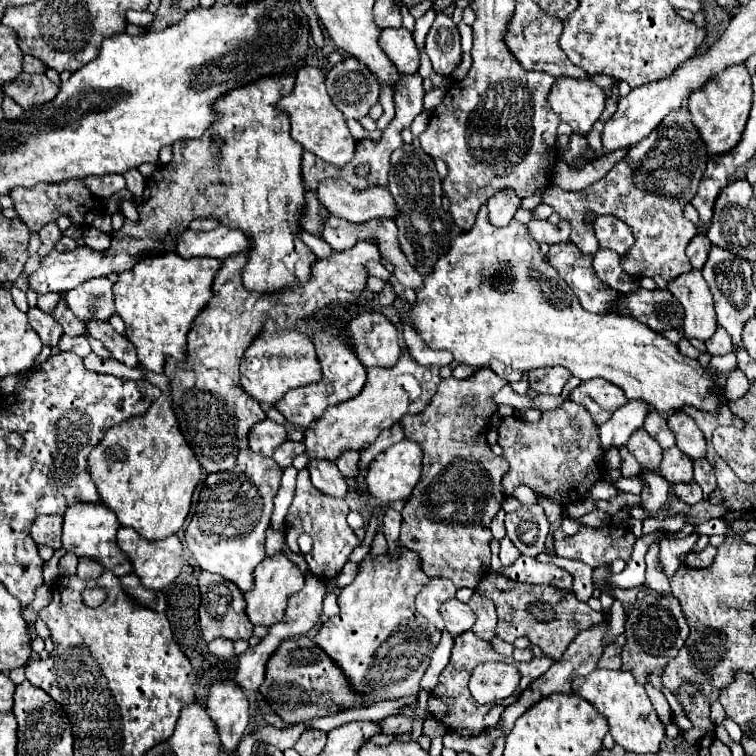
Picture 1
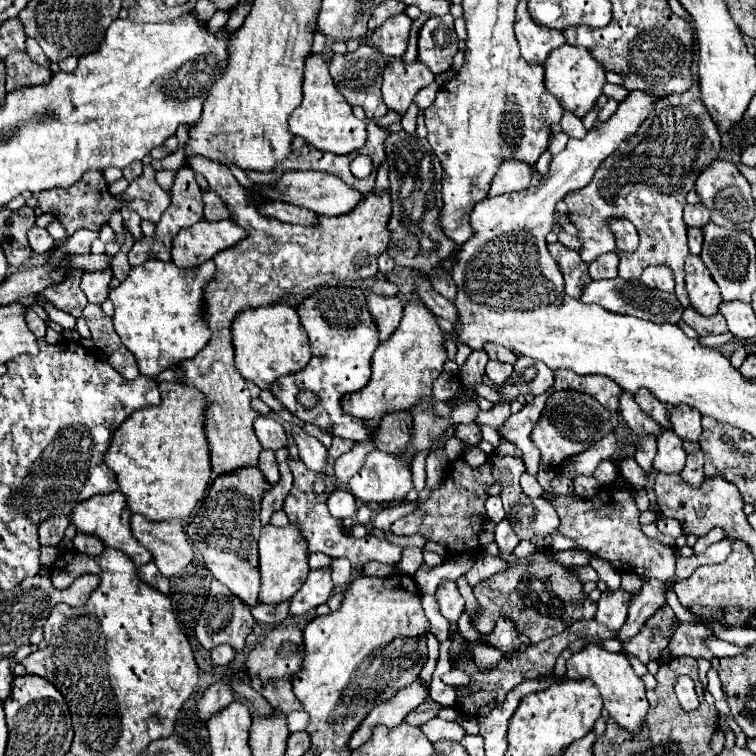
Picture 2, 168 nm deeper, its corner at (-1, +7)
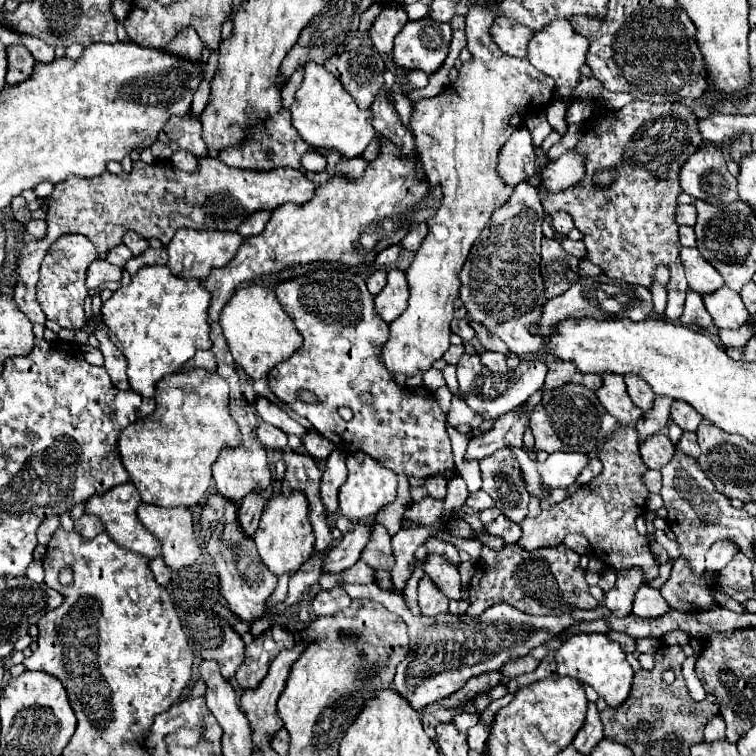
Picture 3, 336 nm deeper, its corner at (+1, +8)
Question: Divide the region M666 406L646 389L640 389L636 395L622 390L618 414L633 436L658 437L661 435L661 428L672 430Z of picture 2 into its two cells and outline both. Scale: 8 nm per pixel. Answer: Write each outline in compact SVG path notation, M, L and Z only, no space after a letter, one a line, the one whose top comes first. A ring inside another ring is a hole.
M640 389L640 391L637 391L636 395L634 395L634 400L636 400L642 412L645 412L652 420L660 424L660 428L663 428L663 430L672 430L668 419L669 412L666 408L667 405L662 404L651 391Z
M622 390L618 414L620 414L621 420L630 429L633 436L655 435L658 437L661 435L660 424L652 420L645 412L642 412L636 400L634 400L634 395L630 392Z

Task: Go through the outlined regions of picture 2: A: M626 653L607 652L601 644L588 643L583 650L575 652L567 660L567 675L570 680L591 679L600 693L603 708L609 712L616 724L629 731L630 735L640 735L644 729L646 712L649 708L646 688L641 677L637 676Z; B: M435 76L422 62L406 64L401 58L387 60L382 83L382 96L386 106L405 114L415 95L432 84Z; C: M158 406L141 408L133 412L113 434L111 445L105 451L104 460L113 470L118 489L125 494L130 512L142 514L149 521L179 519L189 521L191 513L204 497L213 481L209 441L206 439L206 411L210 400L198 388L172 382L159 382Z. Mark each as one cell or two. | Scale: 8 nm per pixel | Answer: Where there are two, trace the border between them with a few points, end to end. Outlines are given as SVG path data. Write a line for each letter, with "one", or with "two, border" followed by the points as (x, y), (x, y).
A: one
B: one
C: one

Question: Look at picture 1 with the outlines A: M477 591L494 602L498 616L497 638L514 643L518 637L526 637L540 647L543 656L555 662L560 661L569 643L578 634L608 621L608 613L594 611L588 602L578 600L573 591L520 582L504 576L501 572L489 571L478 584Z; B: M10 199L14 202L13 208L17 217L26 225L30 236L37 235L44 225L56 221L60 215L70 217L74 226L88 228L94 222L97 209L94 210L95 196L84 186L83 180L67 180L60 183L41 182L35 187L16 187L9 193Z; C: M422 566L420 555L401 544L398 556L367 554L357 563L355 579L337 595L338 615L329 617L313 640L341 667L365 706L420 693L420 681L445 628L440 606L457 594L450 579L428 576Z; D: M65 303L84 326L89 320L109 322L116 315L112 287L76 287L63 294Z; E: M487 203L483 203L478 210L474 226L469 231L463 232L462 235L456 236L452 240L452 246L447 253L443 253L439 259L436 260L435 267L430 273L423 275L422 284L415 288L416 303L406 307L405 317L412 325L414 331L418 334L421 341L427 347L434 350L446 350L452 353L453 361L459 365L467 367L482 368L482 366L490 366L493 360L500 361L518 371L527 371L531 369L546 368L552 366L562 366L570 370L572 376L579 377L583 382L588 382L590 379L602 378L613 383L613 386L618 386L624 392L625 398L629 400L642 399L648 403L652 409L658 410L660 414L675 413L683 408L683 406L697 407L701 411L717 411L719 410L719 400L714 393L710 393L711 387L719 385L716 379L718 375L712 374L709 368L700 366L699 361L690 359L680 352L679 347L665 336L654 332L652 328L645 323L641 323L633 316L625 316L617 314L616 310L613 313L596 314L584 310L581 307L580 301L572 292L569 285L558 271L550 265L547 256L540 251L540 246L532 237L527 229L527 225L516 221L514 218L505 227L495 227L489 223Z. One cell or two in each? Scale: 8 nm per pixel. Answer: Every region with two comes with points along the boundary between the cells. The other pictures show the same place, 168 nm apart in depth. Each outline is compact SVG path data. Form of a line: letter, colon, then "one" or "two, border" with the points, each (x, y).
A: one
B: one
C: two, border (431, 576), (429, 581), (415, 595), (414, 605), (440, 632)
D: one
E: one

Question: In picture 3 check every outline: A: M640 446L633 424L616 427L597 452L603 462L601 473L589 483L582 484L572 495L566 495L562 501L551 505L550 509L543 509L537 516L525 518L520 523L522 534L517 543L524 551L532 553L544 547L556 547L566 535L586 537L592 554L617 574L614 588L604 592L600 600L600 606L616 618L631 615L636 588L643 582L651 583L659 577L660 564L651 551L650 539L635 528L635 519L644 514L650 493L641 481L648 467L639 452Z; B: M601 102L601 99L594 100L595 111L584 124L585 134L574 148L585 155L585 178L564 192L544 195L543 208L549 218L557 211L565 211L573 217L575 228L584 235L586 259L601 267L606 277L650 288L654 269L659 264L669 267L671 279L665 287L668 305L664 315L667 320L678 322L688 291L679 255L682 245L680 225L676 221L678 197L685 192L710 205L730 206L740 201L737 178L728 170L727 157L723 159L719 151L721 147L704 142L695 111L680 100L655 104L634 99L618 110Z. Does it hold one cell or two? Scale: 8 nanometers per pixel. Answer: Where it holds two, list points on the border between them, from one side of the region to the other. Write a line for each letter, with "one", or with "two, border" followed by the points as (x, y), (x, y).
A: two, border (616, 572), (623, 569), (638, 569), (642, 573), (644, 581)
B: two, border (704, 142), (682, 165), (678, 175), (682, 191)

